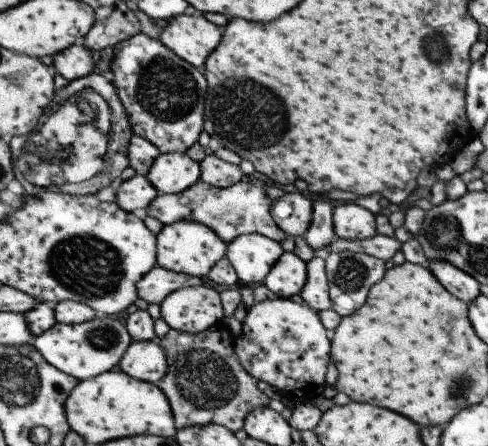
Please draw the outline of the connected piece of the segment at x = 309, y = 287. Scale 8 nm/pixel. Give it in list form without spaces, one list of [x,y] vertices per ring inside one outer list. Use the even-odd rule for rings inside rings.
[[[317,254],[306,262],[306,266],[306,282],[297,296],[301,297],[303,302],[306,302],[306,305],[311,307],[311,310],[316,310],[317,312],[329,309],[331,301],[328,297],[323,256]]]

